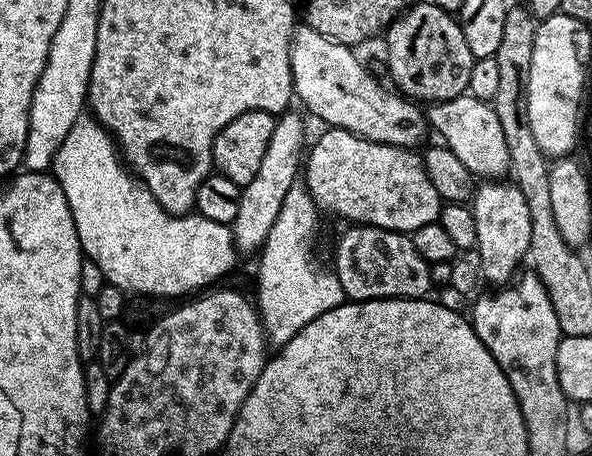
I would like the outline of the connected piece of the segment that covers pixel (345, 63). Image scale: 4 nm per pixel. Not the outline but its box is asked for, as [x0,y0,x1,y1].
[289,25,427,147]

